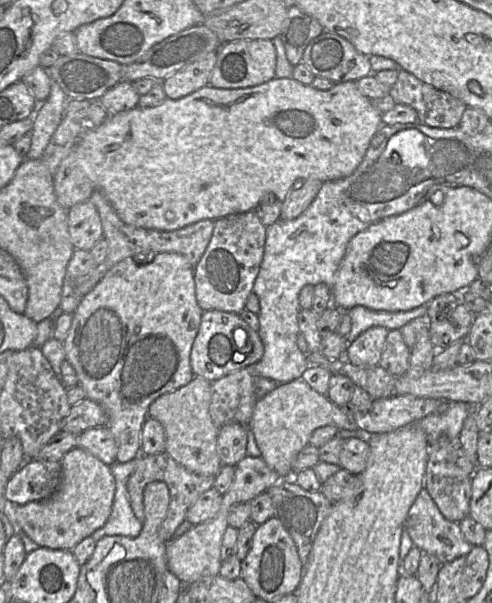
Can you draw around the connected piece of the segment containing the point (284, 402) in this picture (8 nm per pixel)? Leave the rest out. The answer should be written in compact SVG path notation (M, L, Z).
M302 379L281 383L276 389L259 399L253 410L248 429L252 430L261 458L274 470L281 480L291 478L292 463L298 453L307 445L312 433L327 425L334 425L339 430L355 430L348 408L332 403L326 395L313 390Z

